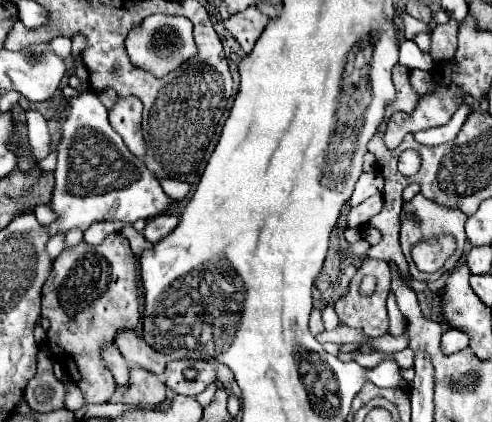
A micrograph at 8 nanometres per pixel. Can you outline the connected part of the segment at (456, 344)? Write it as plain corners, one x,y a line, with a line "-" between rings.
447,329
441,337
441,351
445,355
457,353
461,349
465,349
469,345
469,337
465,333
461,333
459,329

